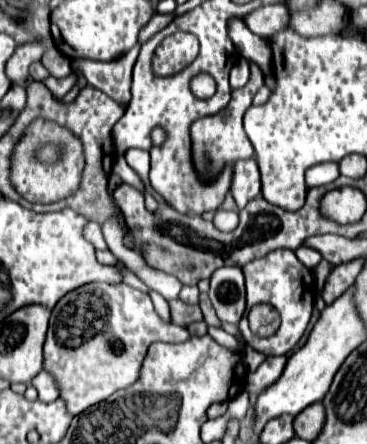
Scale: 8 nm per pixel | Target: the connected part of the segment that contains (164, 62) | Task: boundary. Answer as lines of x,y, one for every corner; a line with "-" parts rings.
184,31
174,33
158,45
152,61
154,73
162,77
176,75
196,59
196,53
198,53
198,41
194,35

